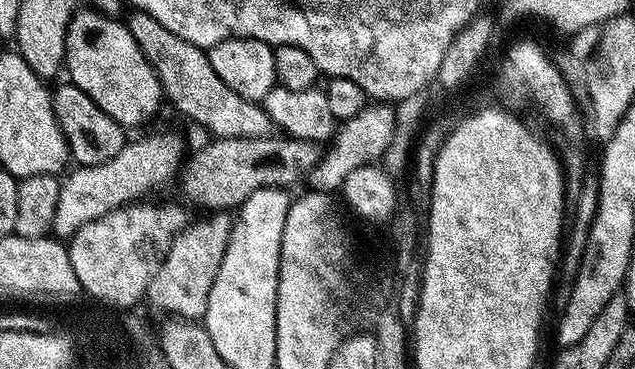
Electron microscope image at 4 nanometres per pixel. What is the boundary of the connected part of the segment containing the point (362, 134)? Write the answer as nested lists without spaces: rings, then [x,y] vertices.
[[[373,102],[353,118],[344,121],[337,129],[318,164],[314,166],[307,177],[307,184],[314,193],[337,191],[344,187],[346,178],[361,166],[376,163],[382,159],[391,144],[396,132],[395,108],[385,102]]]

